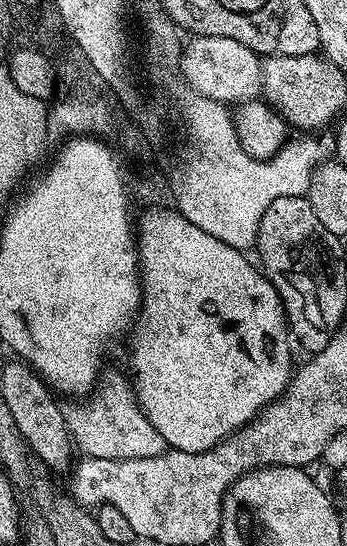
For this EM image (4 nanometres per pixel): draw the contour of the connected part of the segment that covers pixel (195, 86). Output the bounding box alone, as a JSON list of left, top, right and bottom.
[181,36,262,106]

